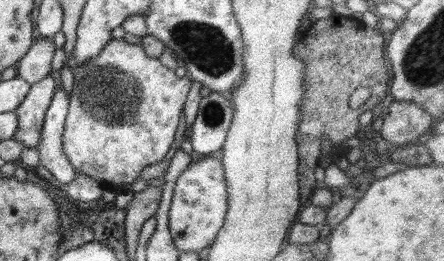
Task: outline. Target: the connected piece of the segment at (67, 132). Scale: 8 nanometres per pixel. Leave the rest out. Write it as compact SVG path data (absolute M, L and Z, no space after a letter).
M124 39L108 41L94 58L73 70L73 74L69 111L62 133L63 153L77 172L91 176L102 187L115 192L126 190L138 180L144 168L160 162L168 154L191 89L191 78L178 77L160 59L150 58L140 44L130 44Z

